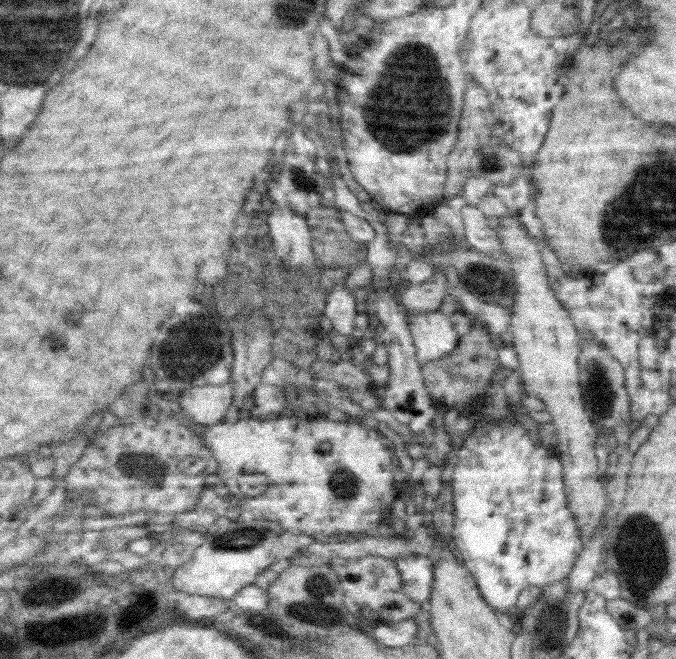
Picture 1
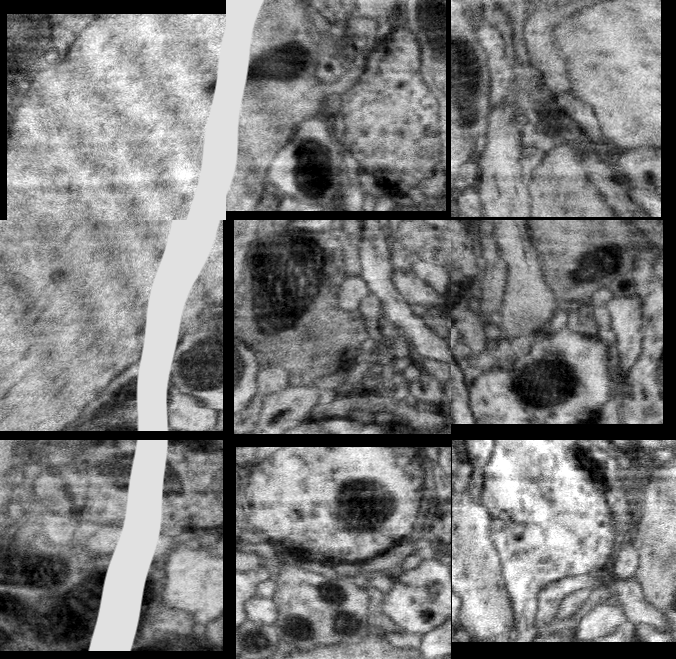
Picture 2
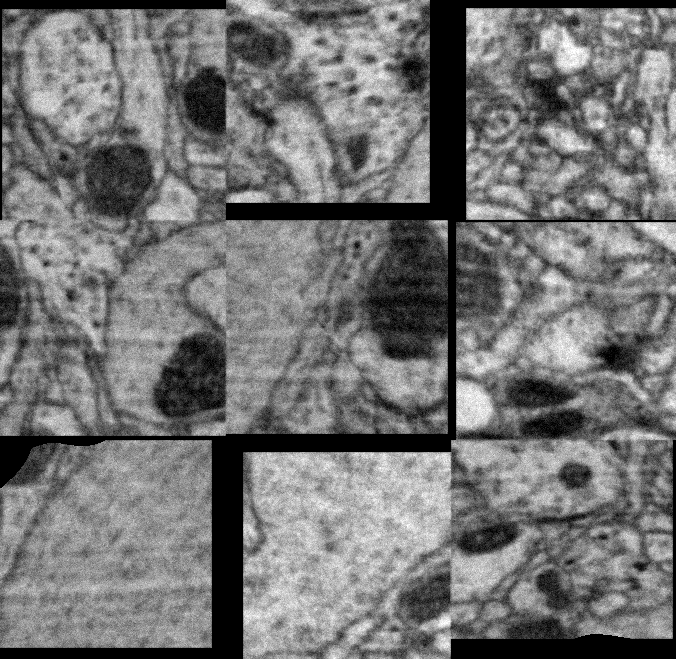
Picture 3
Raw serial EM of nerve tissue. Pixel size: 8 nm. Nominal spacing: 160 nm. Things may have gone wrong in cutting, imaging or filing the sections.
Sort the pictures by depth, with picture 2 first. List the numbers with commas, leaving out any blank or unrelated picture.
2, 1, 3

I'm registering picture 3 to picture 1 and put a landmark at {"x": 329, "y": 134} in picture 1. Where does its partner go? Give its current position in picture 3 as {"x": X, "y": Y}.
{"x": 333, "y": 358}

